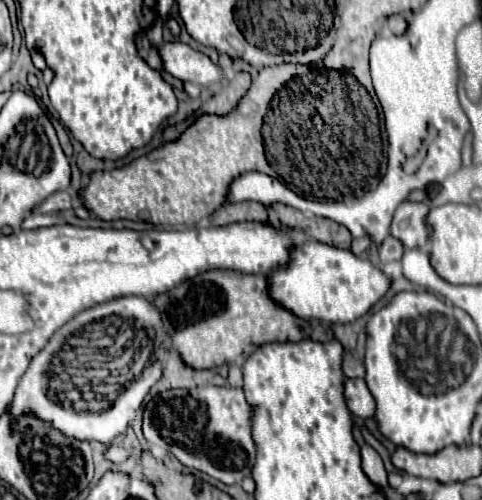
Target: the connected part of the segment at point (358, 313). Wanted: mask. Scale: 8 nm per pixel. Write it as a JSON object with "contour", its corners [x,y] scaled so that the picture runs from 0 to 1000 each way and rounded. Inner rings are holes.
{"contour":[[[635,482],[602,494],[598,530],[556,546],[560,598],[631,642],[656,638],[672,646],[730,646],[751,634],[801,582],[805,554],[772,534],[768,522],[739,514],[722,498],[685,494],[660,482]]]}

